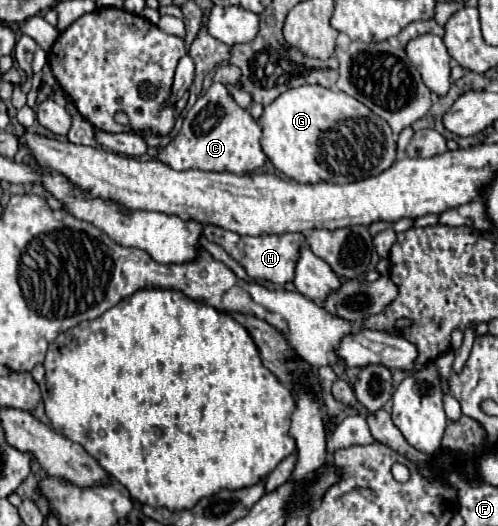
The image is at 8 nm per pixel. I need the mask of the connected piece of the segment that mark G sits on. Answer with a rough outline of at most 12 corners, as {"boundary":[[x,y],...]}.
{"boundary":[[320,84],[264,106],[260,144],[302,184],[396,160],[388,122]]}

